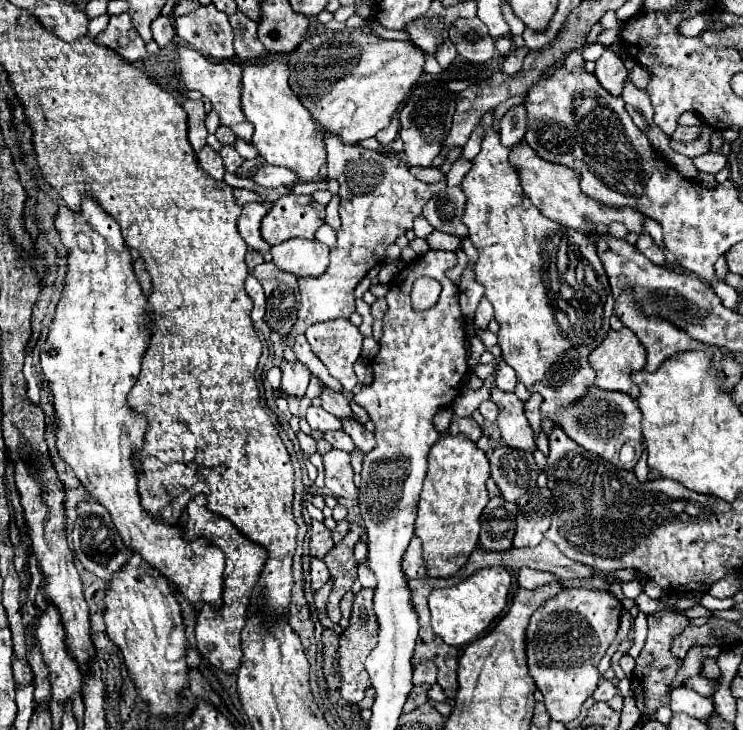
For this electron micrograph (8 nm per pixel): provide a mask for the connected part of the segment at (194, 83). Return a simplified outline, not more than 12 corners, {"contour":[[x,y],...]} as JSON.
{"contour":[[177,47],[181,77],[211,99],[221,125],[251,143],[241,63]]}

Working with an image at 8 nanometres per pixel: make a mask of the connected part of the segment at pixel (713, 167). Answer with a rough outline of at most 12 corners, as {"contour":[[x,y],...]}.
{"contour":[[709,151],[693,159],[695,167],[705,173],[719,173],[727,157]]}

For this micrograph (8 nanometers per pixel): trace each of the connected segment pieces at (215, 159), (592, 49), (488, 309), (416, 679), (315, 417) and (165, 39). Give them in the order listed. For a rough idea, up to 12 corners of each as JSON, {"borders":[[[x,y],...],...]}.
{"borders":[[[205,147],[197,161],[205,173],[217,181],[225,175],[223,159],[217,151]],[[599,43],[583,45],[583,61],[597,61],[601,51]],[[483,297],[477,313],[475,325],[487,329],[493,319],[493,307]],[[421,661],[413,669],[413,683],[433,685],[437,667],[433,661]],[[321,407],[307,409],[311,429],[341,429],[341,421]],[[171,17],[153,21],[155,43],[167,47],[175,37]]]}

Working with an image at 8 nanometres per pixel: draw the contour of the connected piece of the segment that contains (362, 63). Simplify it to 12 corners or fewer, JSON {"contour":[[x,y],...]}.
{"contour":[[373,33],[305,39],[291,89],[357,145],[389,125],[425,53]]}

